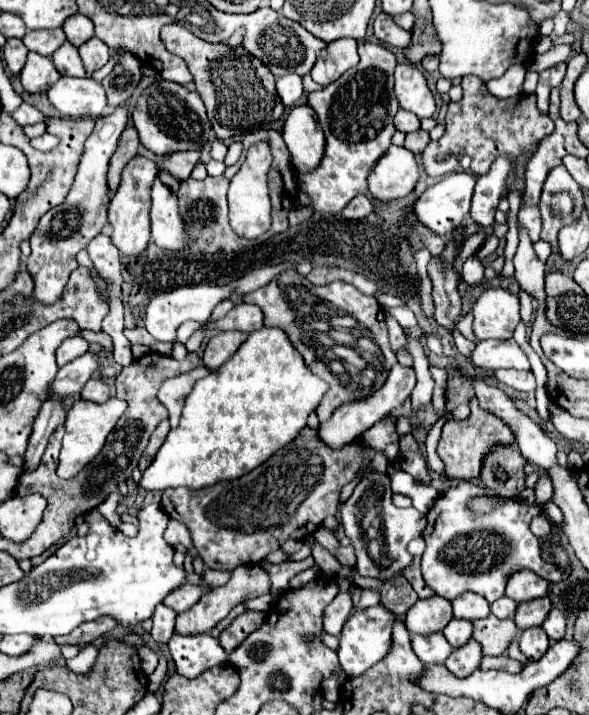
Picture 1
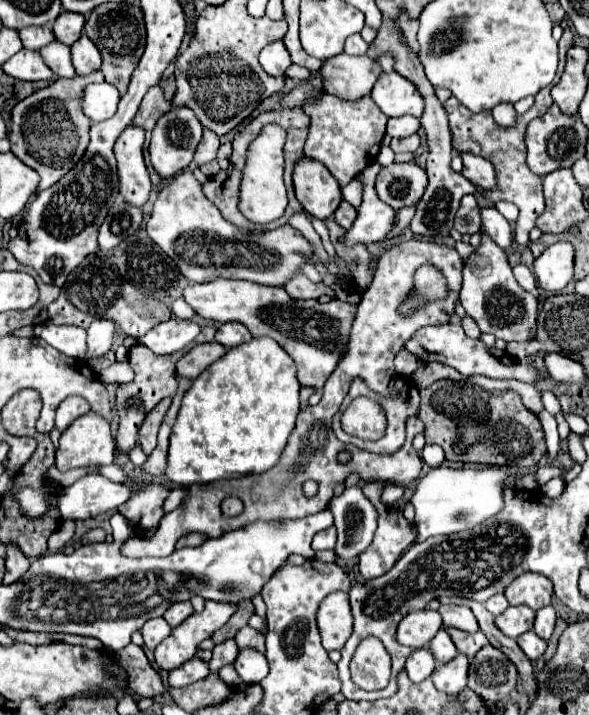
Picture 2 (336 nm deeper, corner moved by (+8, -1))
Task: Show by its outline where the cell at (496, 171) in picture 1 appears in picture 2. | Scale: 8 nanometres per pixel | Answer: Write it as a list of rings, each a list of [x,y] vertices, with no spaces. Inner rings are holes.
[[[493,206],[481,208],[481,232],[501,248],[509,248],[513,244],[513,230],[509,222]]]

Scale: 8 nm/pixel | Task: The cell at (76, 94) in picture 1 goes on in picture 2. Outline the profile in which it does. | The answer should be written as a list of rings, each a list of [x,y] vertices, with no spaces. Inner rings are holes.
[[[107,82],[89,84],[87,88],[83,88],[81,108],[83,108],[83,114],[93,122],[111,118],[117,112],[117,104],[119,104],[119,92],[115,86]]]

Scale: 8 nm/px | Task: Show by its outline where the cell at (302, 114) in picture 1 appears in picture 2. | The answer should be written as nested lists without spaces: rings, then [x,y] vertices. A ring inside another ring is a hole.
[[[299,158],[293,168],[293,186],[301,206],[315,218],[329,218],[341,202],[341,190],[331,172],[313,158]]]

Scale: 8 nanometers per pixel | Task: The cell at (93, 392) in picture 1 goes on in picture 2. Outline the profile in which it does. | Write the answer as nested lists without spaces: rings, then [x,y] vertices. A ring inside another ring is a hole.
[[[69,396],[69,398],[65,398],[59,404],[59,408],[57,408],[57,418],[55,418],[57,430],[63,432],[75,418],[87,414],[89,410],[91,410],[91,406],[87,404],[85,398],[81,398],[81,396]]]

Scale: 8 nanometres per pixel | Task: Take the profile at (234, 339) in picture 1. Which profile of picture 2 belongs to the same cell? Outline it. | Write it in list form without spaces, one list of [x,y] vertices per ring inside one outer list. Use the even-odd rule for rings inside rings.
[[[209,342],[209,344],[199,344],[193,346],[179,362],[177,362],[177,374],[187,376],[187,378],[197,378],[205,368],[209,368],[215,360],[219,360],[227,348],[219,342]]]

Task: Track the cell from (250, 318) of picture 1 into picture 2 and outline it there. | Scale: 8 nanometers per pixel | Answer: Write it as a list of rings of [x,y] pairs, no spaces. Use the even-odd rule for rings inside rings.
[[[225,322],[219,326],[217,334],[215,334],[215,342],[223,344],[225,348],[233,348],[233,346],[239,346],[239,344],[245,344],[249,342],[253,336],[249,334],[249,330],[239,324],[239,322]]]

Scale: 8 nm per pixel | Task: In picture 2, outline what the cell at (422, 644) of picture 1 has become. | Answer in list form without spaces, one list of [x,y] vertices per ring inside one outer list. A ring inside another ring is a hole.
[[[417,648],[409,654],[405,670],[413,682],[423,682],[425,678],[429,678],[433,674],[435,666],[437,666],[437,662],[435,662],[435,656],[431,654],[431,650],[429,648]]]

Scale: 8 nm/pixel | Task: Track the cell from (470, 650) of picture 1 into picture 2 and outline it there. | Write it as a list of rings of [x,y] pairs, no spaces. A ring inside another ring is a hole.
[[[457,654],[451,662],[441,664],[433,672],[433,684],[441,692],[449,694],[459,694],[467,686],[467,670],[469,670],[469,660],[463,654]]]

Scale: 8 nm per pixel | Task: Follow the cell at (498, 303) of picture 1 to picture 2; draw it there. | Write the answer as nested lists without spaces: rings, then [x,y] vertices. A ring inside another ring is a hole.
[[[483,236],[481,246],[475,250],[473,256],[467,258],[463,266],[463,288],[459,298],[465,312],[477,322],[481,332],[493,334],[495,338],[501,338],[505,342],[525,342],[529,330],[535,328],[537,298],[533,298],[517,284],[505,252],[487,236]]]

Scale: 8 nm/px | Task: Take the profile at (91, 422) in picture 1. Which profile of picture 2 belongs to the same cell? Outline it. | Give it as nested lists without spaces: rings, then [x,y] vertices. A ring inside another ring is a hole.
[[[83,414],[63,430],[59,438],[59,448],[55,454],[55,466],[61,472],[81,466],[105,466],[113,464],[115,442],[111,436],[109,422],[95,414]]]

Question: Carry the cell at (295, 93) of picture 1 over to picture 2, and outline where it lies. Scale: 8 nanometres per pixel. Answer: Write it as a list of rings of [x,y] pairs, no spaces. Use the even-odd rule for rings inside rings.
[[[279,40],[263,48],[263,52],[259,54],[259,62],[267,74],[277,78],[277,76],[285,76],[287,68],[291,66],[291,56],[283,46],[283,42]]]

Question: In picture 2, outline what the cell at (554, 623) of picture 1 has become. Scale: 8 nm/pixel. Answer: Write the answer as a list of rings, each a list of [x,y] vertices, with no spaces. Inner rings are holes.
[[[545,606],[541,610],[537,610],[537,618],[535,618],[535,632],[539,638],[549,640],[555,628],[555,610],[553,606]]]

